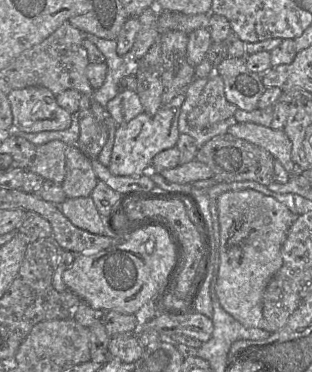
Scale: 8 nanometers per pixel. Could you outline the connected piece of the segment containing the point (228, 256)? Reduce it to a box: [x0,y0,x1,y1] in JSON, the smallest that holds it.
[217,190,293,329]

